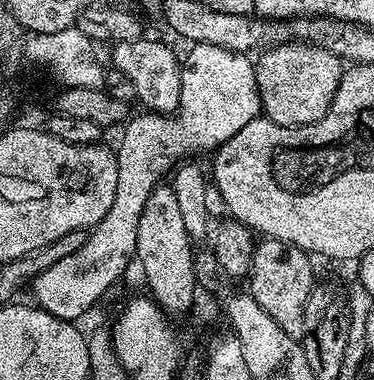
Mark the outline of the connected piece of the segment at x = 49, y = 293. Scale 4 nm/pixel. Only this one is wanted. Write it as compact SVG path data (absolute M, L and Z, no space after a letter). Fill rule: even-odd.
M193 44L190 52L183 56L181 66L181 97L175 114L142 111L142 116L134 115L120 129L121 141L115 144L117 157L117 185L115 186L115 202L107 214L90 231L87 242L75 250L67 258L55 262L55 266L47 266L31 281L36 307L50 312L55 318L70 322L80 321L84 312L96 306L101 295L124 274L129 263L134 263L139 238L139 218L143 214L143 206L153 193L162 178L168 177L186 158L193 158L196 152L212 153L220 148L227 138L239 134L247 122L258 119L262 115L261 98L255 82L254 61L244 52L232 52L223 46L210 44Z

